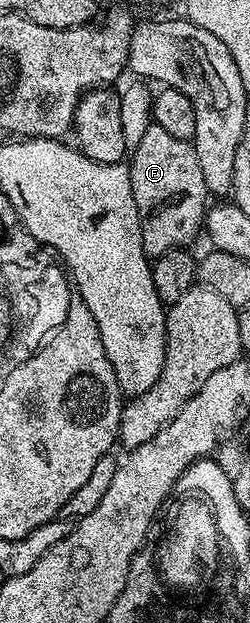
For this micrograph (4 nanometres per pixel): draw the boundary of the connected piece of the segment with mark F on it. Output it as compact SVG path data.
M151 125L132 150L128 159L132 197L136 197L136 209L140 213L140 233L147 256L157 257L177 247L190 245L203 230L208 210L208 192L204 185L204 173L200 170L200 157L196 157L193 142L170 136L166 130Z

